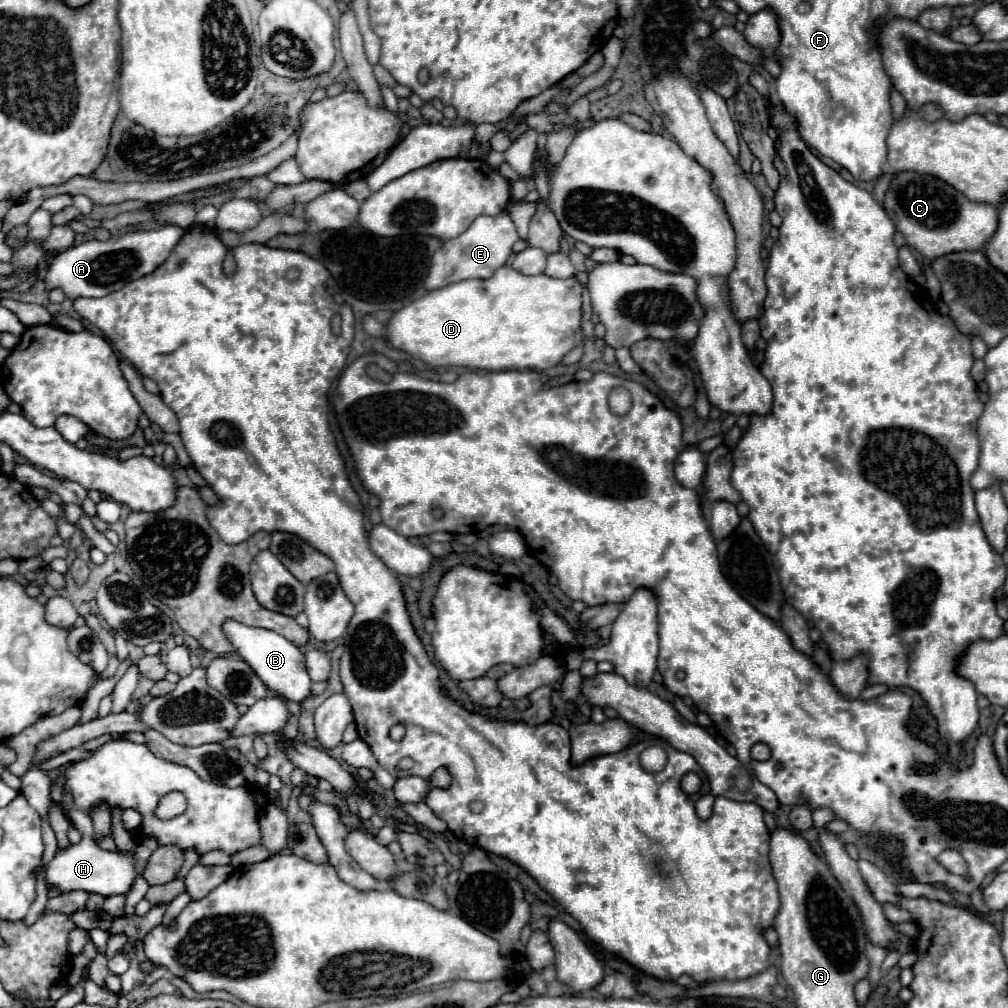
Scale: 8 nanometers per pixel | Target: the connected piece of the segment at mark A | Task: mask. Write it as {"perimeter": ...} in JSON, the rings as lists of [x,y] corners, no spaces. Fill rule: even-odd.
{"perimeter":[[[159,226],[155,230],[139,230],[127,232],[109,240],[85,240],[75,248],[63,250],[51,264],[45,278],[47,290],[61,288],[67,298],[75,300],[79,296],[85,298],[101,298],[111,292],[121,290],[125,284],[139,280],[151,274],[157,266],[161,266],[175,244],[181,240],[183,228],[179,226]]]}

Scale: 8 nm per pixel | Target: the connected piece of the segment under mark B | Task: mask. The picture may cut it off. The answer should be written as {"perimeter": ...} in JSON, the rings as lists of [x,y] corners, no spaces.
{"perimeter":[[[225,620],[221,630],[223,630],[225,638],[233,644],[239,658],[243,658],[255,670],[255,674],[259,674],[259,678],[263,678],[263,684],[271,692],[275,692],[279,698],[291,700],[291,702],[303,702],[311,694],[311,678],[303,664],[303,652],[293,642],[289,642],[287,638],[283,638],[277,632],[245,626],[237,620]]]}

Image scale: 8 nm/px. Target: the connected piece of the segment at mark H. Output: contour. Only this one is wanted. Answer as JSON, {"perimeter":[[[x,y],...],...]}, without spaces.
{"perimeter":[[[63,790],[63,800],[61,800],[63,810],[71,816],[73,824],[83,824],[83,840],[75,846],[69,846],[67,850],[61,850],[55,854],[55,858],[47,866],[47,876],[45,882],[57,886],[61,892],[69,890],[85,890],[85,892],[95,892],[101,896],[115,896],[115,894],[129,894],[135,880],[139,878],[139,870],[135,866],[135,856],[131,852],[109,852],[103,850],[95,844],[93,840],[93,822],[91,816],[73,804],[73,794],[71,790]]]}

